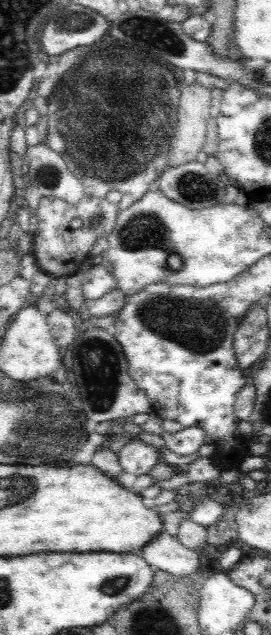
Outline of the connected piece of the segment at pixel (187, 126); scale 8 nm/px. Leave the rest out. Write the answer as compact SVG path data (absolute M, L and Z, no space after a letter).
M197 83L191 86L182 86L180 96L180 109L177 114L177 125L171 140L171 149L168 159L169 167L177 167L197 160L197 154L202 151L207 141L208 121L212 118L210 109L212 106L211 90L202 88Z

